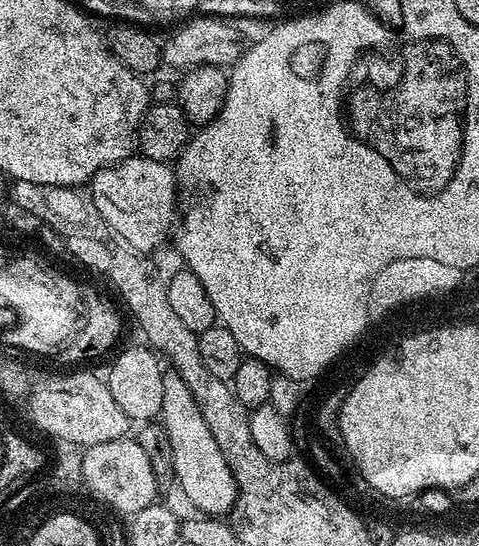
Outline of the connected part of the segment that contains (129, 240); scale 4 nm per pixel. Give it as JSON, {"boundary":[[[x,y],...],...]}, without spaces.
{"boundary":[[[133,155],[124,160],[124,162],[115,163],[110,167],[106,167],[104,170],[100,170],[91,179],[88,190],[93,198],[93,204],[96,205],[96,209],[99,210],[100,215],[103,217],[105,224],[108,225],[111,232],[117,235],[119,240],[125,246],[129,247],[131,251],[137,251],[139,253],[154,253],[158,246],[165,241],[166,238],[171,238],[172,232],[177,228],[180,221],[180,207],[177,202],[177,176],[175,170],[167,163],[158,160],[152,160],[148,157],[143,157],[141,155]]]}

